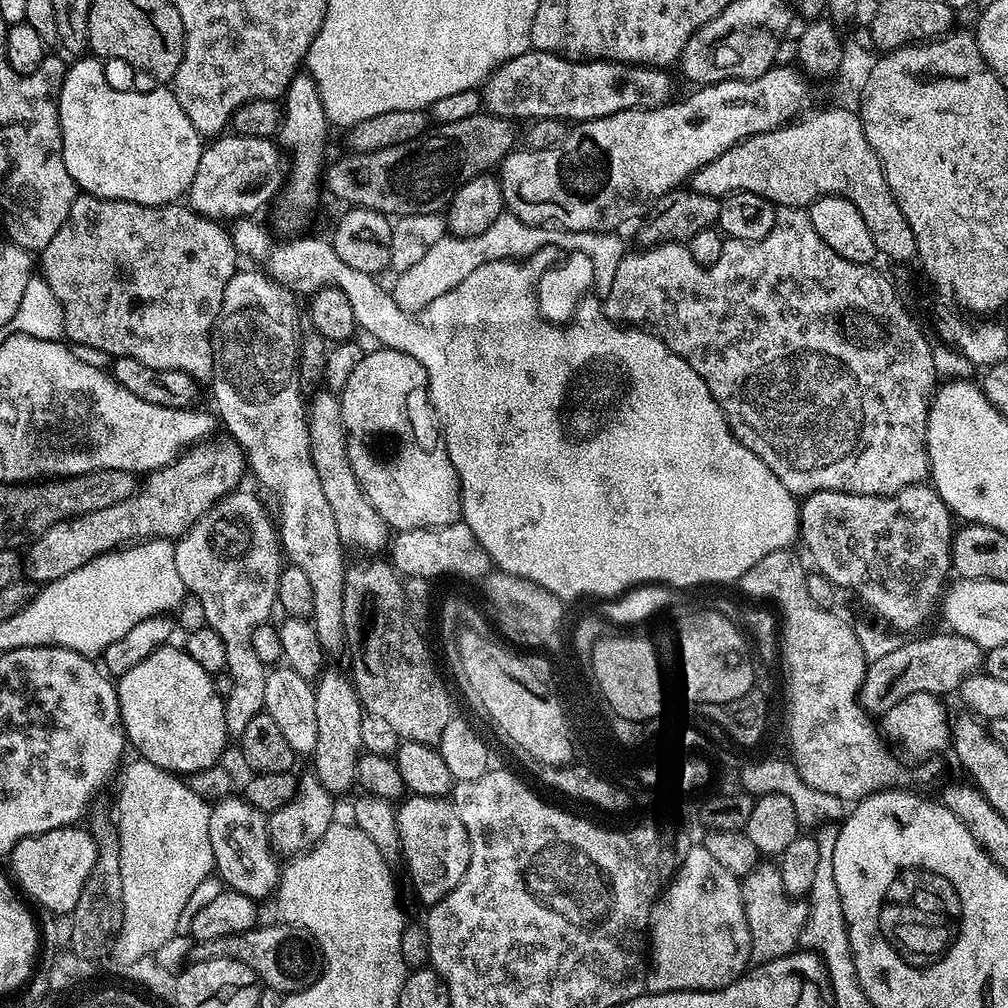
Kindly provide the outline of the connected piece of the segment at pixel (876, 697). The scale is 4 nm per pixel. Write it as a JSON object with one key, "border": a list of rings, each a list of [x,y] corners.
{"border":[[[953,632],[945,633],[908,643],[905,641],[888,655],[871,661],[865,669],[864,682],[860,687],[860,704],[865,711],[883,715],[894,705],[900,704],[902,698],[912,694],[946,696],[948,692],[955,693],[964,680],[975,675],[985,663],[985,651],[972,639]]]}

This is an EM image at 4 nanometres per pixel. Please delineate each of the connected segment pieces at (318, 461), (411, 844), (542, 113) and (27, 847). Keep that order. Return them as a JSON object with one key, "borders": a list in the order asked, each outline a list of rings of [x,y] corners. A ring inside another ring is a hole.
{"borders":[[[[320,390],[311,397],[307,405],[308,433],[310,434],[310,458],[314,462],[314,471],[317,472],[319,480],[322,481],[322,491],[330,505],[330,511],[334,514],[334,526],[338,526],[338,538],[345,549],[361,548],[361,553],[376,554],[379,548],[387,549],[390,544],[390,529],[384,519],[370,506],[370,498],[362,490],[362,486],[354,478],[354,466],[350,466],[348,457],[348,431],[344,429],[342,422],[342,406],[339,395],[332,390]]],[[[409,795],[399,801],[395,809],[399,855],[404,856],[404,868],[412,883],[412,892],[424,906],[437,904],[446,894],[462,882],[466,866],[470,862],[470,842],[462,818],[448,798],[426,798]]],[[[529,50],[492,71],[482,85],[483,107],[513,122],[554,118],[579,122],[606,118],[622,110],[661,108],[673,99],[672,80],[665,69],[618,60],[569,60],[552,52]]],[[[73,826],[50,830],[46,834],[22,838],[12,847],[11,875],[19,891],[21,888],[30,899],[37,900],[42,907],[58,912],[54,914],[71,914],[82,893],[83,884],[94,870],[96,855],[96,839],[88,828]]]]}

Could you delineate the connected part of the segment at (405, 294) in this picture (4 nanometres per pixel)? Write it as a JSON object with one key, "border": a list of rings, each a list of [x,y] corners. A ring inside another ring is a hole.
{"border":[[[504,211],[498,218],[494,218],[492,223],[486,230],[482,230],[482,234],[474,234],[473,236],[454,236],[446,234],[438,242],[434,242],[434,246],[430,246],[428,253],[415,264],[410,266],[410,270],[399,273],[395,277],[396,288],[395,295],[408,312],[417,312],[426,306],[430,306],[430,302],[434,302],[434,298],[442,298],[442,294],[446,294],[446,290],[454,290],[454,286],[458,286],[458,282],[462,282],[471,274],[472,271],[478,270],[478,266],[482,266],[486,262],[494,262],[495,260],[520,260],[528,258],[524,256],[532,256],[539,248],[565,248],[565,253],[581,252],[589,255],[593,260],[594,270],[596,271],[595,287],[601,288],[601,293],[607,294],[611,290],[614,283],[614,276],[618,271],[618,264],[622,262],[626,247],[624,240],[620,237],[619,231],[610,232],[565,232],[564,229],[555,226],[541,226],[539,224],[527,224],[522,222],[522,218],[518,218],[513,212]]]}

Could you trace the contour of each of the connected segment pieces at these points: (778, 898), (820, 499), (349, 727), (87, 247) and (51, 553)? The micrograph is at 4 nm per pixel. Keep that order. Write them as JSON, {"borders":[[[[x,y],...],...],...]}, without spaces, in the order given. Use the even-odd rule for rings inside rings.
{"borders":[[[[760,862],[740,885],[746,922],[750,926],[752,960],[768,964],[797,951],[800,935],[808,922],[809,905],[803,899],[791,896],[786,890],[782,874],[775,863]]],[[[927,483],[911,484],[902,490],[898,490],[892,496],[863,496],[853,492],[835,492],[834,490],[822,490],[821,492],[812,492],[809,496],[803,497],[799,501],[800,506],[800,540],[802,544],[808,547],[808,552],[812,555],[815,571],[821,572],[828,581],[835,584],[837,589],[844,590],[849,588],[852,592],[857,592],[862,599],[866,600],[885,620],[889,629],[897,633],[912,632],[915,628],[920,628],[932,615],[937,615],[938,609],[942,604],[942,597],[946,592],[946,585],[949,583],[948,572],[953,571],[952,567],[952,541],[954,539],[954,517],[949,512],[946,502],[936,493],[936,489]]],[[[325,670],[314,684],[318,734],[317,746],[310,755],[310,761],[316,767],[313,769],[318,782],[322,782],[322,786],[326,786],[326,790],[336,798],[356,784],[356,763],[363,749],[362,720],[366,715],[353,681],[345,673],[344,676],[340,672]]],[[[77,195],[62,230],[39,253],[38,268],[62,306],[64,336],[73,345],[102,350],[109,358],[134,358],[154,370],[182,370],[194,381],[208,382],[214,370],[212,329],[224,301],[226,282],[238,271],[238,253],[223,223],[180,206],[176,202],[146,206]]],[[[223,439],[217,444],[205,442],[196,445],[195,448],[189,448],[172,464],[167,464],[157,472],[147,473],[137,492],[126,498],[126,502],[118,502],[118,506],[106,506],[106,510],[87,512],[85,516],[71,520],[59,520],[54,526],[50,526],[50,530],[35,537],[27,545],[22,556],[23,575],[29,581],[43,586],[58,578],[66,578],[66,574],[78,570],[78,566],[86,566],[86,562],[107,552],[115,552],[133,542],[158,539],[175,541],[185,536],[222,497],[230,495],[241,487],[240,479],[243,478],[244,472],[246,476],[246,457],[243,450],[235,440]]]]}

